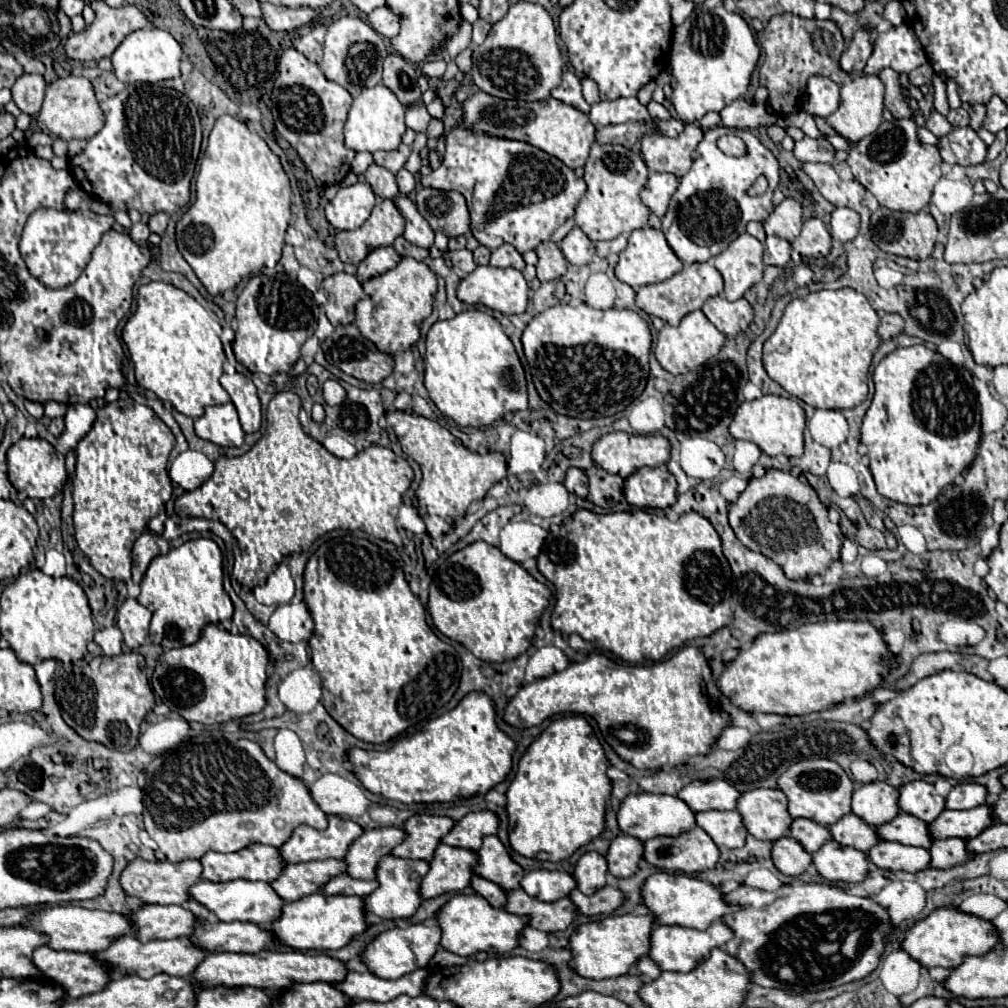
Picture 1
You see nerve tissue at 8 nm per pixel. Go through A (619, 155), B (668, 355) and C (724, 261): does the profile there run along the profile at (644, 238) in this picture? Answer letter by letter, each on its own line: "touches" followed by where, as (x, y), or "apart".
A: touches (638, 228)
B: apart
C: apart

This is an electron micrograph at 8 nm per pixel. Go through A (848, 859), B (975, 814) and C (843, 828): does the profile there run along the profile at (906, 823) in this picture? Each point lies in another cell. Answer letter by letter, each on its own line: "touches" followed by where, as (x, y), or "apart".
A: apart
B: touches (929, 832)
C: touches (877, 834)

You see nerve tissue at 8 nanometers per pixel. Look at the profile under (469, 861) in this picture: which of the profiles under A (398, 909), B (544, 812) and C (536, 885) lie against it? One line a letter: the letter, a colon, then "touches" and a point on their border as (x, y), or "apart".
A: touches (421, 880)
B: apart
C: apart

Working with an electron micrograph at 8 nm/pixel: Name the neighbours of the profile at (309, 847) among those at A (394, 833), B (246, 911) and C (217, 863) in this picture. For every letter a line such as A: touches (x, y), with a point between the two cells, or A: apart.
A: touches (352, 844)
B: apart
C: touches (281, 855)

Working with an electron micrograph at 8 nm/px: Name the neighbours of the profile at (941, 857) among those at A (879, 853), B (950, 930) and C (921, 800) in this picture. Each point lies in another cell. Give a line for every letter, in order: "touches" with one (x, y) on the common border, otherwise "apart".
A: touches (929, 858)
B: apart
C: apart

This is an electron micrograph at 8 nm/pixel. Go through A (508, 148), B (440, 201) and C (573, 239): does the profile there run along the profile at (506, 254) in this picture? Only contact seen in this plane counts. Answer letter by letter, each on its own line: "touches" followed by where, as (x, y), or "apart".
A: touches (510, 244)
B: apart
C: apart

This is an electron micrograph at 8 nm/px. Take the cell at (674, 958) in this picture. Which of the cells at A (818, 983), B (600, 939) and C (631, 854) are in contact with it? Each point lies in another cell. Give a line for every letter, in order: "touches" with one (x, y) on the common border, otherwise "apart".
A: touches (730, 928)
B: touches (649, 940)
C: apart

